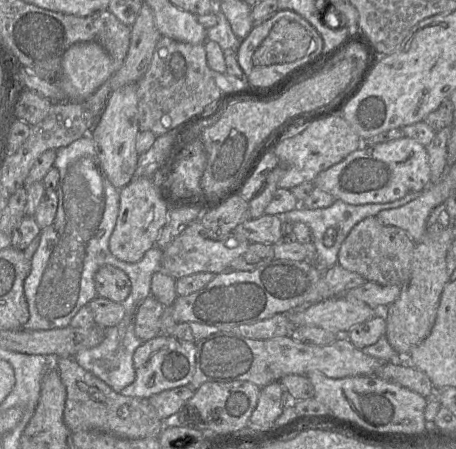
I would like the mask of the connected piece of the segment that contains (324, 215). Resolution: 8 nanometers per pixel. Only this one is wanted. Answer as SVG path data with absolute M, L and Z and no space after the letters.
M423 191L411 192L401 199L388 203L368 203L360 205L352 205L336 199L329 207L310 210L299 205L294 210L278 216L283 217L283 220L287 225L295 222L302 222L311 229L314 237L314 246L317 252L317 265L322 267L324 270L325 268L332 267L337 264L340 246L357 223L367 217L376 217L381 210L403 206L406 203L418 198L422 193Z

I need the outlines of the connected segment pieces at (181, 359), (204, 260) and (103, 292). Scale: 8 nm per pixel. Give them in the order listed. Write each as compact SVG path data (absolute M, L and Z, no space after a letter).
M170 335L158 336L143 342L133 355L135 380L120 393L125 396L149 399L163 391L190 385L195 372L195 356L195 343Z
M199 219L190 224L163 249L160 270L175 280L196 273L209 272L215 275L230 269L232 261L248 249L251 242L235 230L220 240L213 240L201 232Z
M105 265L95 274L95 288L99 297L122 303L130 294L131 282L121 269Z

